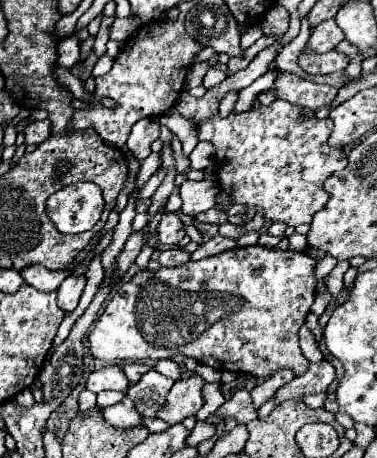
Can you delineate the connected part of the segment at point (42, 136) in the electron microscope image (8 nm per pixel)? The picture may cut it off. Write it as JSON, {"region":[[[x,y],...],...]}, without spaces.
{"region":[[[42,120],[42,122],[32,122],[26,126],[24,130],[24,138],[26,138],[26,144],[38,144],[38,142],[44,142],[50,134],[50,122],[48,120]]]}

